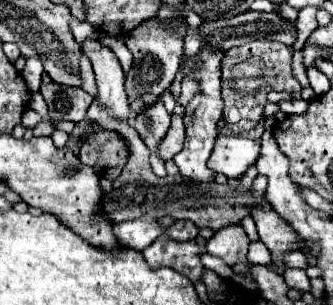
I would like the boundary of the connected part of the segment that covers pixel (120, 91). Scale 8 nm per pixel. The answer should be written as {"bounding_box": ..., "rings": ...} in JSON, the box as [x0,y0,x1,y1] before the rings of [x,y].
{"bounding_box":[82,41,130,121],"rings":[[[86,41],[82,43],[82,51],[90,57],[96,73],[96,85],[98,85],[98,105],[112,113],[120,121],[128,121],[130,117],[130,103],[124,91],[124,73],[120,67],[120,61],[116,55],[102,47],[98,41]]]}

